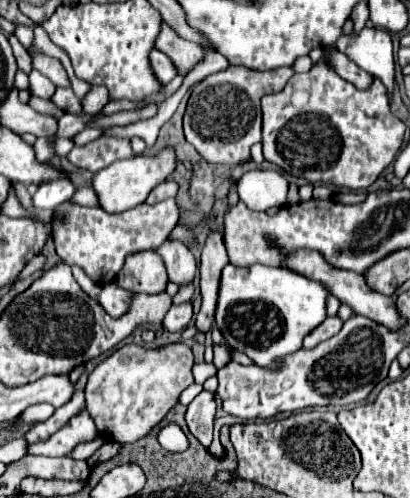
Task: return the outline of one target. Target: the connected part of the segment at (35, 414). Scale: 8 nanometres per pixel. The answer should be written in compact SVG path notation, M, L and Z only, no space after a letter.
M35 404L35 406L29 406L29 408L21 414L21 422L29 422L29 424L43 422L43 420L47 420L53 412L55 412L55 408L53 408L51 404Z

